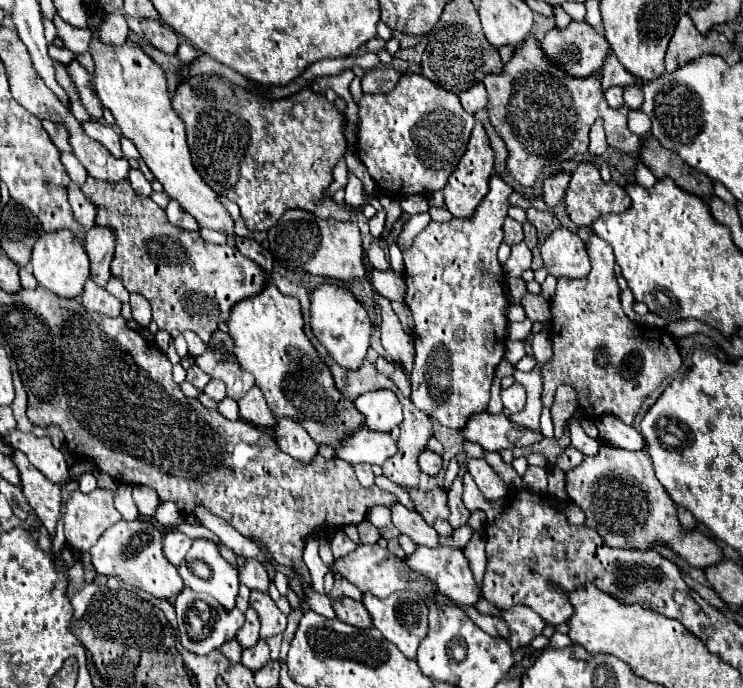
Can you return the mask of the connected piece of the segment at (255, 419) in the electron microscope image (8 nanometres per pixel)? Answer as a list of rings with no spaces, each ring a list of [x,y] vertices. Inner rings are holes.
[[[252,386],[252,390],[238,400],[240,416],[246,418],[246,422],[252,422],[254,426],[266,426],[272,428],[276,424],[276,416],[268,408],[264,394],[260,392],[258,386]]]

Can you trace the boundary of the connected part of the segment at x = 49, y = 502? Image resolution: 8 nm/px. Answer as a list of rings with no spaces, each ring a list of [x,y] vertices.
[[[12,448],[10,458],[12,458],[12,462],[16,464],[16,468],[20,472],[20,486],[24,490],[24,496],[26,496],[28,504],[32,506],[36,516],[42,520],[46,530],[50,534],[54,534],[56,522],[58,522],[60,512],[62,512],[60,510],[62,486],[48,482],[44,478],[44,474],[40,474],[40,470],[36,470],[28,462],[28,458],[24,454],[20,454],[20,450]]]

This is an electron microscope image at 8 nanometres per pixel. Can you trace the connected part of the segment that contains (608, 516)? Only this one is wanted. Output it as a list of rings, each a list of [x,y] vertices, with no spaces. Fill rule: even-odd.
[[[604,444],[596,456],[586,456],[578,468],[566,472],[566,492],[570,500],[586,512],[586,526],[598,528],[604,544],[608,546],[650,550],[654,544],[662,544],[672,548],[692,568],[706,568],[722,560],[722,550],[710,538],[700,530],[688,532],[680,526],[676,504],[654,476],[652,460],[646,450],[628,452]],[[626,494],[630,498],[624,498]],[[642,504],[646,504],[648,512],[646,508],[642,510]]]

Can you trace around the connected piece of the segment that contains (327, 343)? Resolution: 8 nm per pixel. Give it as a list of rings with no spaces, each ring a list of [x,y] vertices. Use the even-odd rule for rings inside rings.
[[[320,284],[312,292],[310,328],[316,340],[328,350],[332,360],[344,370],[358,370],[370,348],[370,318],[366,308],[346,288],[334,284]]]

